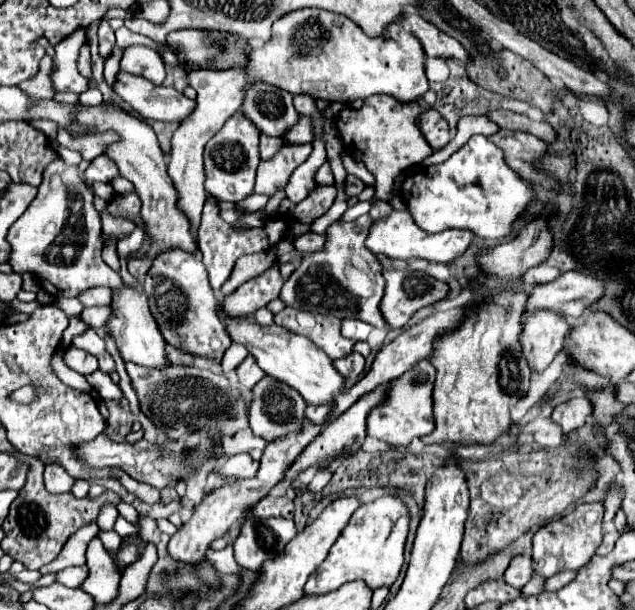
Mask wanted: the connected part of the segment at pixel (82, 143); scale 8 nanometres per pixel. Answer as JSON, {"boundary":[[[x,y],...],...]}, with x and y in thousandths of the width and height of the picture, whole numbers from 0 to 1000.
{"boundary":[[[90,211],[90,231],[99,241],[109,241],[121,251],[128,251],[131,264],[146,264],[153,254],[162,251],[162,244],[169,238],[184,231],[181,215],[167,215],[162,221],[153,225],[112,225],[109,218],[96,218],[96,211]]]}

